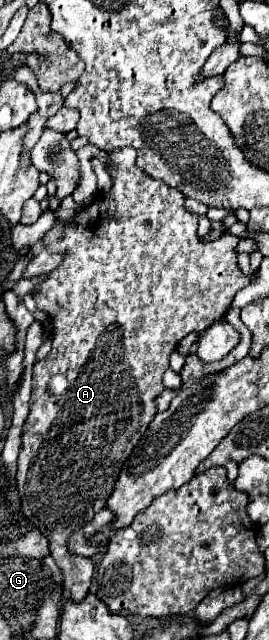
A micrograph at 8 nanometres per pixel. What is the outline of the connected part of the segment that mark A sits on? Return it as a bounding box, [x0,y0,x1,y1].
[17,147,249,601]

